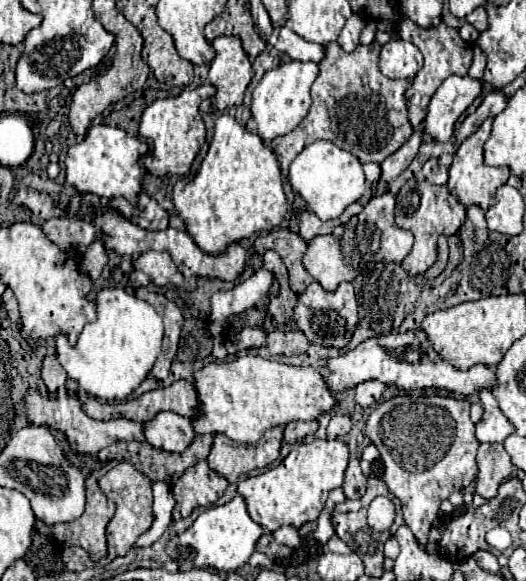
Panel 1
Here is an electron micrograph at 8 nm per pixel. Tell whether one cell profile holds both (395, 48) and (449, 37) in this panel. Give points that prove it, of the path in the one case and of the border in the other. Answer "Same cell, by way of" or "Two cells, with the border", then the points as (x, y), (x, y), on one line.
Two cells, with the border (396, 35), (417, 46), (424, 58), (423, 67), (417, 72), (415, 79), (411, 82)

